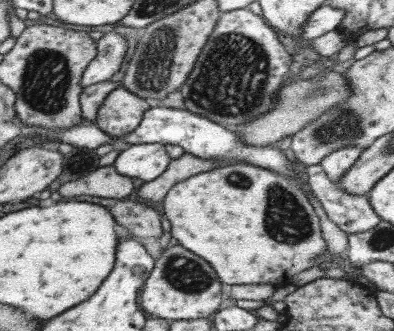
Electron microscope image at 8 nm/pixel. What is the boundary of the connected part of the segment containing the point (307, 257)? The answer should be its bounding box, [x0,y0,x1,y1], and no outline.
[162,163,326,287]

